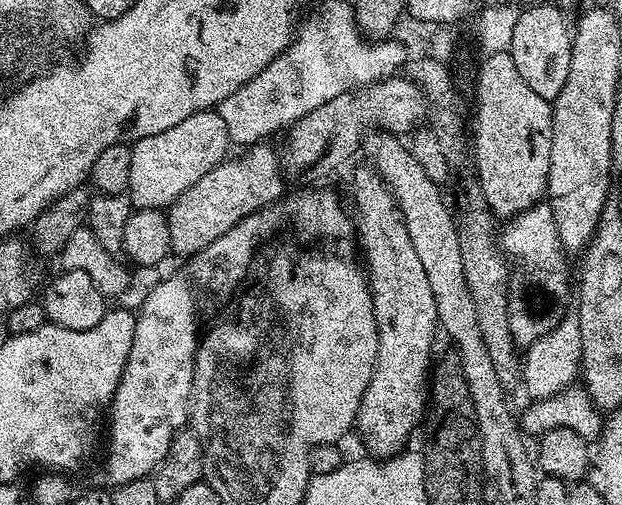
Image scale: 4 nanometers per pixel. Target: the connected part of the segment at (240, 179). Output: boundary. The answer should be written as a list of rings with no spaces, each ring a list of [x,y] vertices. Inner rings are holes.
[[[254,144],[238,154],[241,154],[238,158],[226,157],[225,161],[211,168],[207,176],[195,180],[187,192],[180,194],[167,207],[171,236],[169,249],[174,255],[192,256],[203,252],[203,248],[215,244],[223,232],[231,232],[239,220],[264,211],[264,206],[272,202],[282,201],[287,182],[283,177],[278,151],[273,151],[269,144]]]

